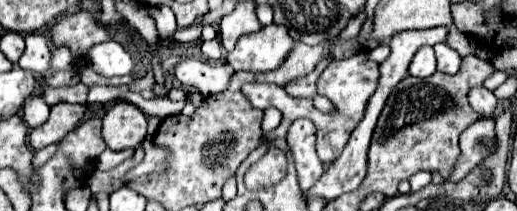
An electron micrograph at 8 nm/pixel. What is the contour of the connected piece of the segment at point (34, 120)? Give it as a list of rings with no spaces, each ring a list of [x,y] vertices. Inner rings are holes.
[[[30,97],[30,99],[26,99],[26,103],[24,103],[24,107],[22,107],[24,123],[34,129],[34,127],[46,123],[48,111],[50,111],[50,107],[48,107],[40,97]]]

